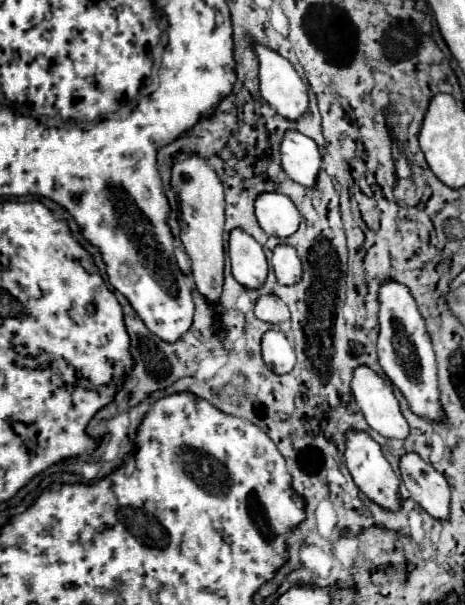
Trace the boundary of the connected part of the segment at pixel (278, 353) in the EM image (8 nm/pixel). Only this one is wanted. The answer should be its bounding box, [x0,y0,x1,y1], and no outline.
[261,330,295,374]

